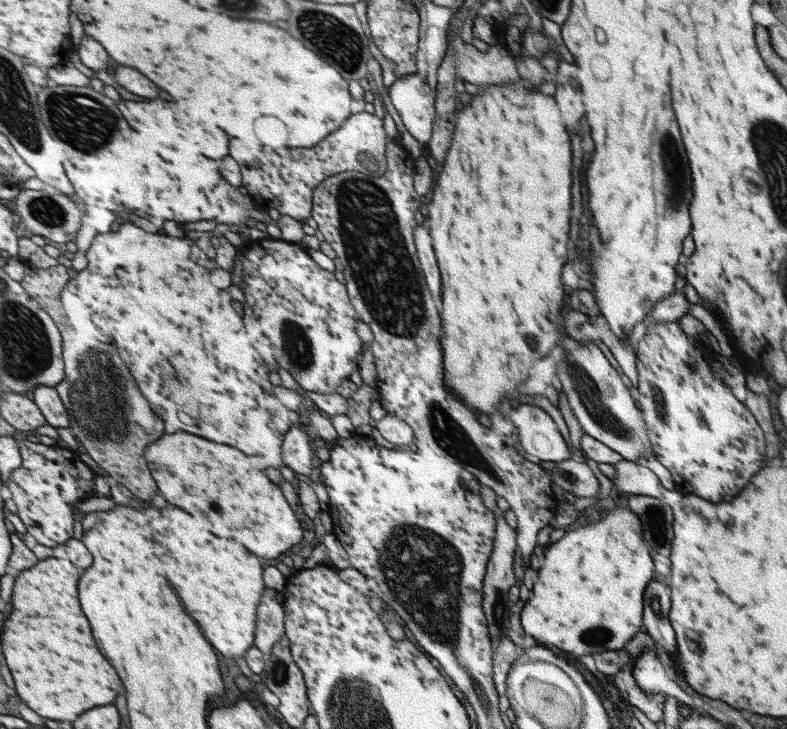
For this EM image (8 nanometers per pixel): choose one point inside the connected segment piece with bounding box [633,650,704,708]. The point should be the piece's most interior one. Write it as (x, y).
(651, 674)

